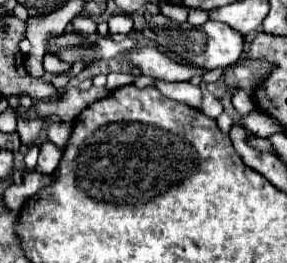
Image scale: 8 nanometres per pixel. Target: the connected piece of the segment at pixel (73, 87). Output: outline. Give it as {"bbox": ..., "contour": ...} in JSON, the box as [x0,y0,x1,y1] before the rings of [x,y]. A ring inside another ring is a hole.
{"bbox":[18,83,114,123],"contour":[[[70,83],[62,97],[58,101],[38,101],[28,109],[18,109],[18,117],[42,117],[46,119],[48,115],[56,115],[64,123],[72,123],[88,105],[92,105],[96,99],[104,99],[112,93],[114,89],[108,87],[90,87],[88,91],[80,91],[76,83]]]}

